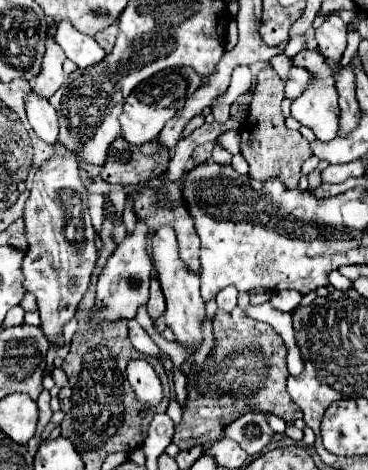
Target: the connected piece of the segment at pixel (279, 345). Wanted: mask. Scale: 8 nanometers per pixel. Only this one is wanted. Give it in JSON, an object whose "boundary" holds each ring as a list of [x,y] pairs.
{"boundary":[[[240,307],[230,313],[218,309],[214,315],[214,349],[204,365],[186,377],[188,393],[182,403],[182,421],[174,425],[172,443],[180,449],[190,449],[198,443],[210,445],[222,437],[224,427],[252,409],[272,413],[286,423],[302,419],[300,407],[286,391],[286,379],[290,377],[286,353],[282,337],[268,323],[244,315]]]}

